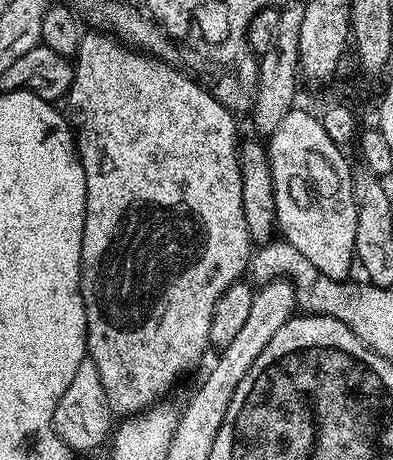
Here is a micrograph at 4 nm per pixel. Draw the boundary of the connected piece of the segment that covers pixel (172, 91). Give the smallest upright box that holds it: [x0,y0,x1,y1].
[68,29,252,417]

